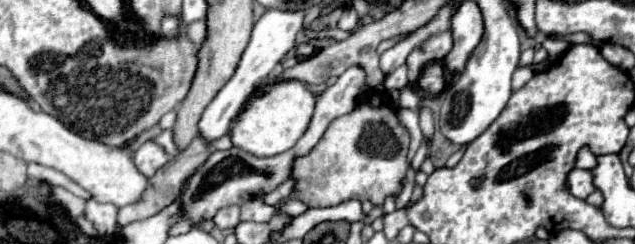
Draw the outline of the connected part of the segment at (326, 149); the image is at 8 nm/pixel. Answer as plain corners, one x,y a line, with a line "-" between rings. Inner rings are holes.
369,97
359,99
351,113
329,123
311,153
295,157
289,175
295,179
293,195
307,207
329,207
349,199
369,199
373,205
381,205
387,195
399,191
401,179
407,175
409,141
409,131
391,105
383,101
375,107

